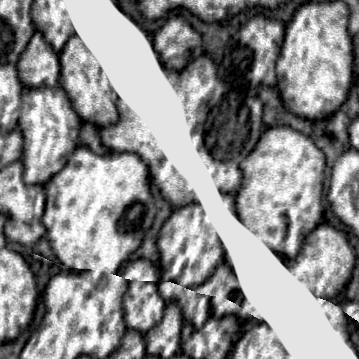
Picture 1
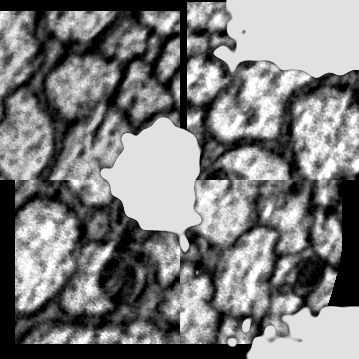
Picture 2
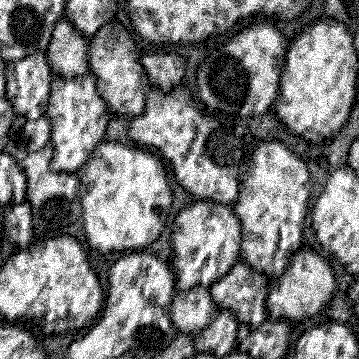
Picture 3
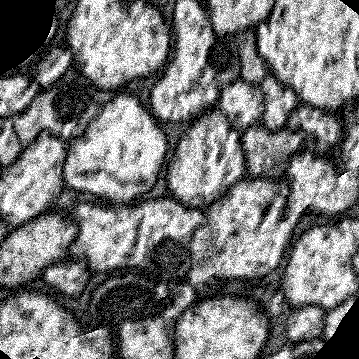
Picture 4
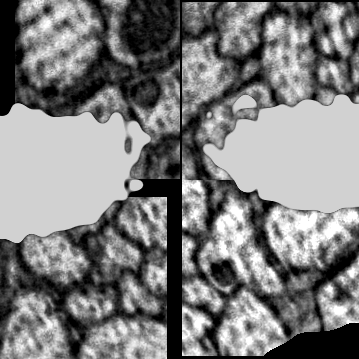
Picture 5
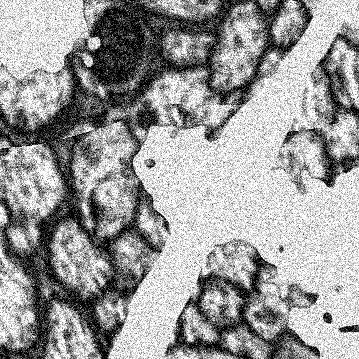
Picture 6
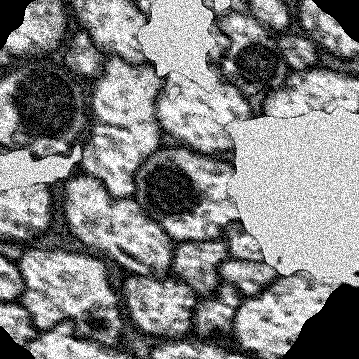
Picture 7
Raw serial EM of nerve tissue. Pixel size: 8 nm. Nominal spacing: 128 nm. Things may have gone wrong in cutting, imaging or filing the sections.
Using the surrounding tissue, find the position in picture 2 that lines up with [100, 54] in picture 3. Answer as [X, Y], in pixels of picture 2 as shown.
[207, 331]

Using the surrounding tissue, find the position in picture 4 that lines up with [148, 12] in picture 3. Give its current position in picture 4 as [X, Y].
[21, 314]

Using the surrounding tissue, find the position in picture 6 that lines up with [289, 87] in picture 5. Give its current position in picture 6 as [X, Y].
[335, 133]

